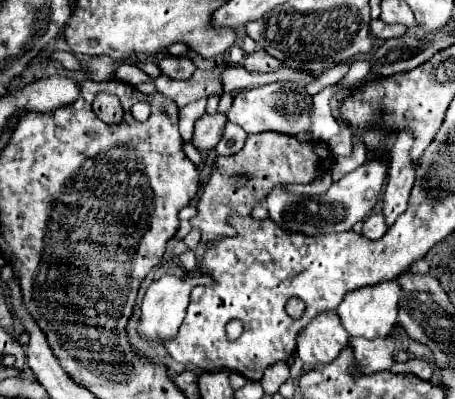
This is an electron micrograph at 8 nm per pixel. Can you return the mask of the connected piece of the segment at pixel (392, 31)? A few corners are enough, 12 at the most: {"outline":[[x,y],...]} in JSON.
{"outline":[[374,20],[370,30],[380,40],[400,38],[406,32],[400,24]]}

